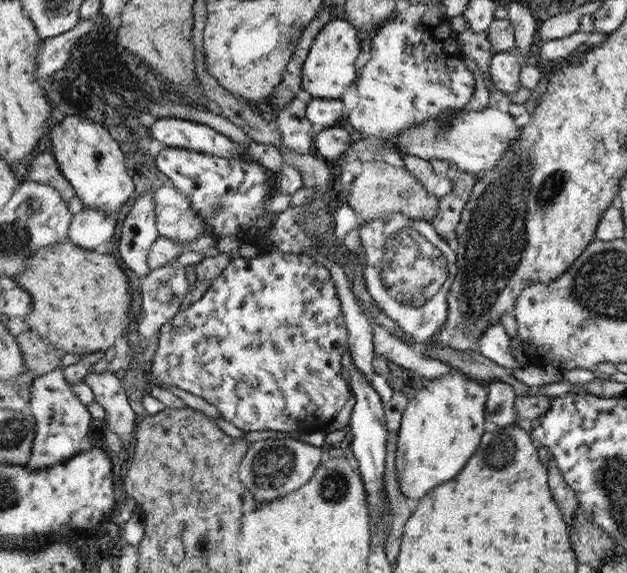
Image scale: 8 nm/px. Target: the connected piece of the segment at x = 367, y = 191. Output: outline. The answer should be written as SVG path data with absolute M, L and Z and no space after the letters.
M379 156L362 162L361 173L354 176L348 195L347 204L356 212L361 224L378 218L388 220L397 212L407 218L430 221L439 212L440 198L432 196L405 166L392 166Z

